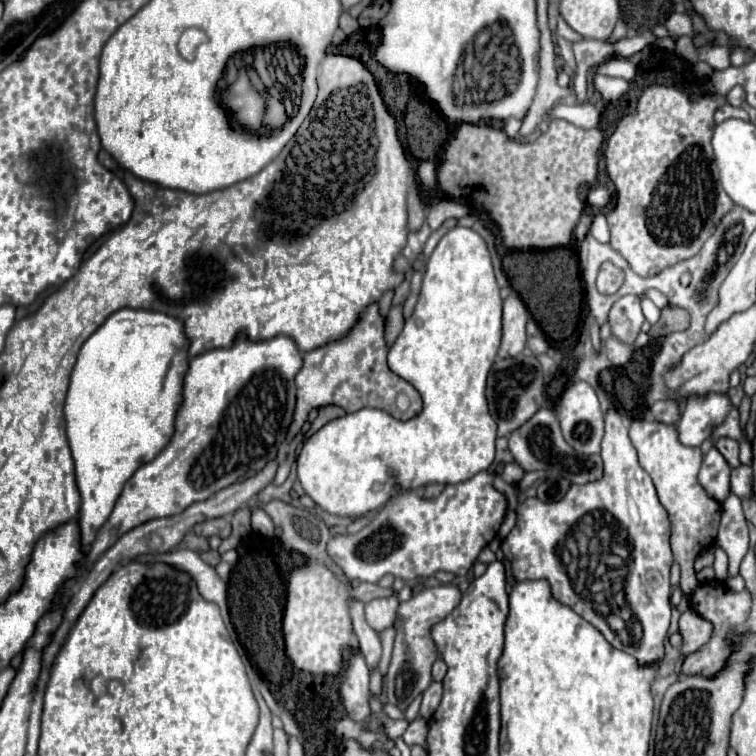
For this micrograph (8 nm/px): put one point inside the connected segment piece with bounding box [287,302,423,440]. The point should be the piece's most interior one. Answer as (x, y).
(352, 372)

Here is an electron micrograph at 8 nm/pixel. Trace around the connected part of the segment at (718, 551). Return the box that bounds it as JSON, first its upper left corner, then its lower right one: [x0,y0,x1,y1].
[713,544,727,582]

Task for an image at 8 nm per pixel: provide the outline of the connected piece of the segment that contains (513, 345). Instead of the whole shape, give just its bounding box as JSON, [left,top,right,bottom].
[499,294,527,358]

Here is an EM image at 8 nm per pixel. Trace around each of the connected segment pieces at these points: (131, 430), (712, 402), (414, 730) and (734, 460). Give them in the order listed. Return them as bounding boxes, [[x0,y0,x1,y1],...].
[[64,308,187,552],[677,394,731,446],[403,718,429,746],[715,438,741,468]]

